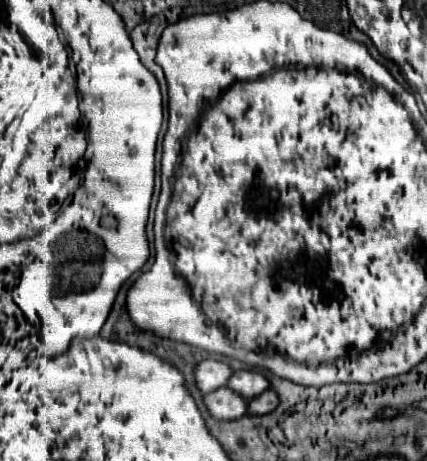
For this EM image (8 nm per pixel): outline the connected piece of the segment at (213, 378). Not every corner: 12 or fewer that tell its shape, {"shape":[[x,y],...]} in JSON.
{"shape":[[216,359],[200,361],[194,369],[196,387],[210,393],[232,375]]}

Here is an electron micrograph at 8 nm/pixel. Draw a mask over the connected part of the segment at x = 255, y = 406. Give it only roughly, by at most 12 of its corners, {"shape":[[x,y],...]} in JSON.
{"shape":[[272,389],[248,401],[248,415],[266,415],[278,405]]}

